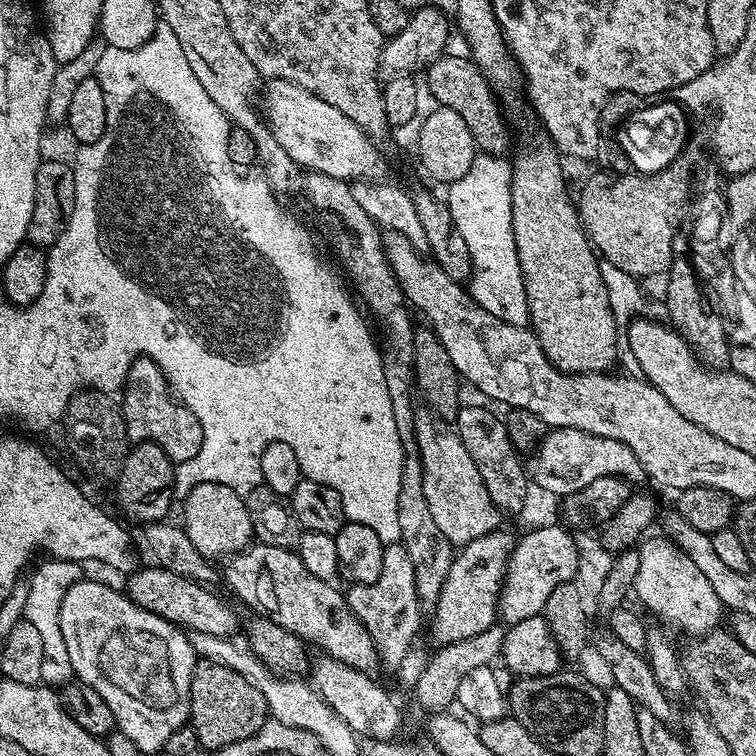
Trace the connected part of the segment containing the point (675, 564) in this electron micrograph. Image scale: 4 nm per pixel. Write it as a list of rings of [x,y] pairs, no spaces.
[[[667,537],[649,538],[638,548],[640,563],[632,587],[633,593],[654,613],[694,634],[693,637],[707,635],[719,625],[717,622],[721,614],[724,614],[723,604],[715,593],[714,586],[707,581],[702,570],[694,566],[689,556]]]

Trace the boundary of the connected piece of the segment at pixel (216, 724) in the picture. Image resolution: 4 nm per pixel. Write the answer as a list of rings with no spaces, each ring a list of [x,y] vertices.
[[[201,659],[190,686],[190,726],[198,734],[200,748],[211,750],[250,738],[270,718],[266,698],[242,674],[222,666],[217,660]]]

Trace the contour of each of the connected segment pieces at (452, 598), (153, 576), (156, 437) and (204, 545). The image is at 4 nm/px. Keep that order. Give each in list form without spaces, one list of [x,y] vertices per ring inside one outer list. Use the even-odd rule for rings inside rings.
[[[504,531],[488,532],[482,538],[474,538],[453,555],[450,574],[446,574],[442,594],[438,594],[438,602],[431,613],[432,636],[437,645],[474,638],[474,634],[482,634],[482,630],[497,623],[504,575],[508,573],[508,559],[517,541],[515,535]]]
[[[159,566],[151,567],[137,567],[136,571],[127,577],[126,594],[137,606],[150,610],[167,620],[169,624],[174,624],[189,633],[201,632],[221,638],[232,638],[237,635],[236,616],[232,613],[231,606],[218,593],[212,592],[216,590],[190,578],[182,578],[182,574],[174,574]]]
[[[148,362],[137,363],[124,379],[122,395],[124,395],[122,407],[129,441],[162,446],[162,450],[166,450],[166,454],[176,464],[184,464],[190,458],[194,458],[198,450],[202,450],[204,439],[196,427],[194,414],[185,404],[177,400],[175,392],[168,384],[168,379],[161,374],[159,368]]]
[[[202,482],[183,497],[182,504],[182,527],[186,538],[194,542],[194,550],[198,550],[198,554],[206,559],[213,562],[223,561],[225,558],[237,556],[253,543],[248,501],[241,493],[230,490],[230,486],[222,486],[218,482]]]

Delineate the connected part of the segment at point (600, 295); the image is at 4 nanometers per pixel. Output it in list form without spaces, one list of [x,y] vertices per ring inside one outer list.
[[[537,130],[528,132],[515,145],[516,157],[511,157],[512,181],[510,182],[510,206],[512,207],[512,225],[514,226],[514,246],[518,250],[518,266],[522,266],[522,282],[526,286],[526,298],[528,299],[528,318],[530,327],[535,332],[546,358],[557,368],[559,372],[602,372],[607,373],[616,364],[616,327],[618,321],[616,314],[612,310],[613,297],[608,296],[608,284],[604,281],[604,276],[600,273],[601,261],[598,253],[588,241],[588,236],[584,233],[584,227],[580,224],[580,214],[577,205],[574,203],[574,196],[568,193],[568,184],[564,181],[564,168],[560,165],[562,161],[561,153],[556,151],[555,144],[548,137],[547,132]]]

